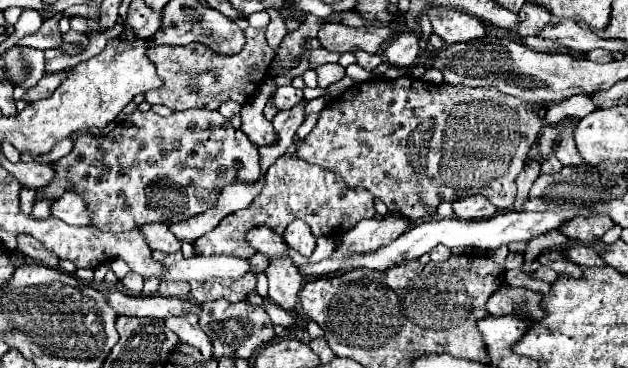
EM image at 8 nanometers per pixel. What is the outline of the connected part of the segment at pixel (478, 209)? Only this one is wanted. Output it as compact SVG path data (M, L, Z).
M481 195L457 199L453 203L453 209L459 219L489 219L497 213L497 209L491 203L487 203L487 199L483 199Z

